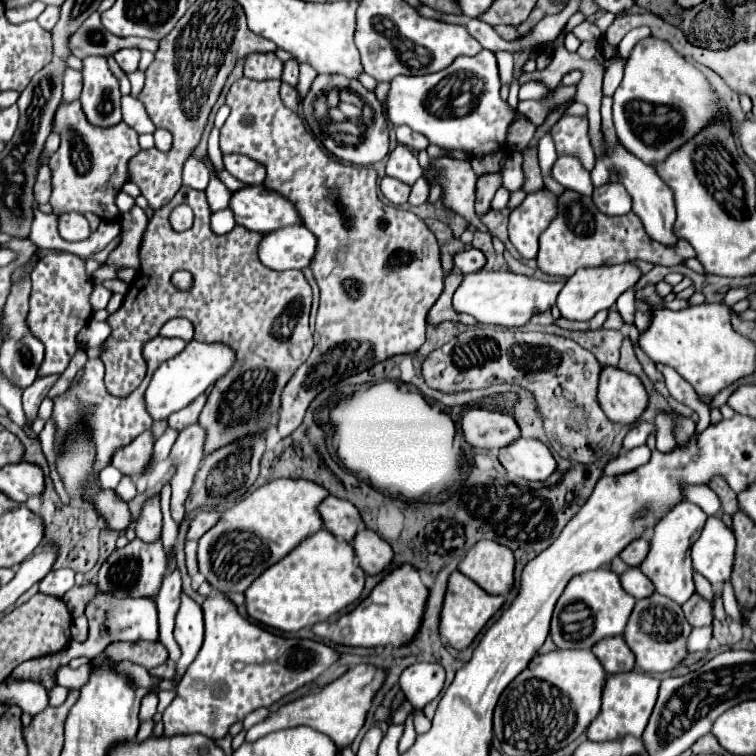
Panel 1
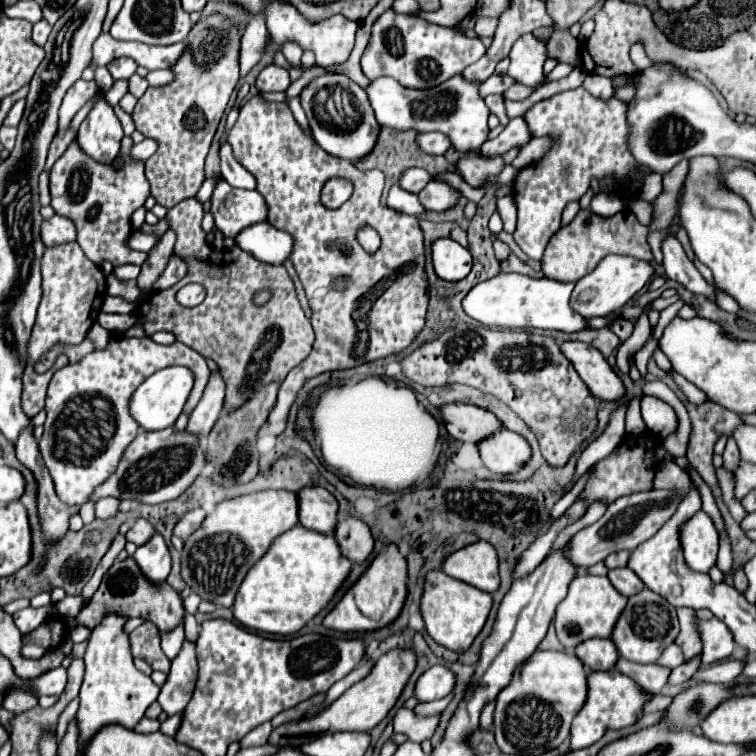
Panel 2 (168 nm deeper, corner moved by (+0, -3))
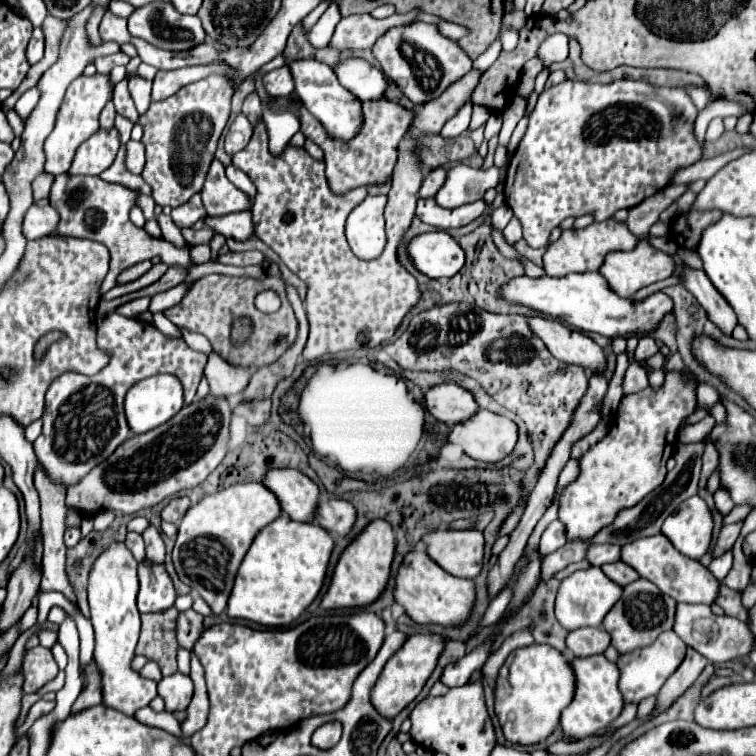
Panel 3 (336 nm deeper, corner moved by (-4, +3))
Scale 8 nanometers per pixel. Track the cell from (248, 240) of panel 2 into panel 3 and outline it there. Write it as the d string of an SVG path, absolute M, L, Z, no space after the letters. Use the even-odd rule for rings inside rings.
M236 212L232 216L222 216L220 220L212 220L210 216L206 218L206 224L224 234L226 238L234 240L248 240L254 236L254 222L252 222L252 212Z

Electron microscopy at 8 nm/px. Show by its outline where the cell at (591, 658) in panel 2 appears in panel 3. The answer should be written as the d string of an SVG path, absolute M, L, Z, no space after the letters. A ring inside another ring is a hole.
M580 628L568 634L566 646L572 656L586 658L586 656L602 654L610 646L610 638L604 628Z

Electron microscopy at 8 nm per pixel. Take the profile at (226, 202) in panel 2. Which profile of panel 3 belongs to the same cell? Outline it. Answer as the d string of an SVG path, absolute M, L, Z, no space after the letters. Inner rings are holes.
M218 160L212 162L200 194L202 194L204 208L206 208L208 216L212 216L212 218L252 208L252 198L248 198L248 194L238 190L226 178L224 166Z

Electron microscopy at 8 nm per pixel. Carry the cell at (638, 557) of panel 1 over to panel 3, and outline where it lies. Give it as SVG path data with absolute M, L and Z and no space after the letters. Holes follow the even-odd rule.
M600 544L600 546L592 546L586 554L586 558L594 564L594 566L602 566L608 562L616 562L620 560L620 546L616 544Z

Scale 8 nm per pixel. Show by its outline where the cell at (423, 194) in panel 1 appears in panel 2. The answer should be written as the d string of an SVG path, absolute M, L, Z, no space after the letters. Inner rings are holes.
M432 180L420 194L418 194L422 206L426 210L444 212L454 208L454 204L460 200L460 192L452 188L446 180Z

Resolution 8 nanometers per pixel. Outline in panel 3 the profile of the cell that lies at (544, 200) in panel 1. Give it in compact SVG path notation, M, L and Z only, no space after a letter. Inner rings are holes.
M566 80L562 84L556 84L548 90L544 90L530 114L530 124L528 124L528 130L522 138L522 142L518 144L518 150L514 152L512 160L510 160L510 166L508 166L508 176L506 176L506 184L504 184L504 196L506 196L506 202L508 206L512 208L512 212L516 214L516 218L520 220L522 228L524 228L524 240L528 242L528 246L532 248L544 248L548 246L548 234L568 216L582 216L582 214L588 214L592 212L596 216L596 222L600 220L606 220L610 216L614 216L616 210L622 210L622 208L632 208L636 204L640 204L642 200L650 198L652 194L656 194L658 190L662 190L672 174L682 168L682 166L690 166L694 162L700 160L700 154L702 154L702 146L696 144L696 138L694 138L694 132L692 132L692 126L694 126L694 120L696 120L696 106L692 104L692 100L688 98L688 94L682 90L682 88L664 88L664 86L654 86L654 84L648 84L648 82L638 82L638 80L618 80L614 84L588 84L588 82L574 82L574 80ZM672 120L682 120L680 124L676 124L676 128L670 126Z

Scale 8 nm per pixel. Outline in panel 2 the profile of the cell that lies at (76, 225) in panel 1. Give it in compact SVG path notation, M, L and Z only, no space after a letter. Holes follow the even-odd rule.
M52 216L48 220L42 220L40 236L42 236L44 246L58 246L64 242L76 240L76 228L72 220L64 216Z

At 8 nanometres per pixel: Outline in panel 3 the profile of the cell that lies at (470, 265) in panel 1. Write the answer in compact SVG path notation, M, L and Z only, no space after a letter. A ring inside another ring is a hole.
M442 230L416 236L410 242L410 256L416 268L430 278L450 278L466 262L462 246Z

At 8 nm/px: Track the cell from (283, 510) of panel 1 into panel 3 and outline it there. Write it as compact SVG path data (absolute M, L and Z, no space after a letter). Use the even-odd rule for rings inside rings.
M262 482L234 484L212 496L204 496L186 512L178 528L172 560L180 580L198 590L214 614L222 614L244 554L250 550L256 534L272 524L280 514L282 506L276 494Z

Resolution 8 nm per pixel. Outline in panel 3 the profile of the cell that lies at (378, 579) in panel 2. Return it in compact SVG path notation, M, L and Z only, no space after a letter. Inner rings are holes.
M374 520L340 556L338 566L332 574L330 588L324 594L320 606L324 610L340 610L340 608L362 608L376 602L390 580L394 554L396 538L390 524L386 520Z

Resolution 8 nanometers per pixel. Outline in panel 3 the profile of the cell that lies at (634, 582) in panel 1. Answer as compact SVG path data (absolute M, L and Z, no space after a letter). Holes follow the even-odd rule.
M618 560L618 562L612 562L612 564L604 564L602 566L602 572L610 578L610 580L614 580L618 586L626 586L626 584L632 584L632 580L638 580L640 576L638 576L638 572L632 568L632 566L628 566L626 562L622 562L622 560Z

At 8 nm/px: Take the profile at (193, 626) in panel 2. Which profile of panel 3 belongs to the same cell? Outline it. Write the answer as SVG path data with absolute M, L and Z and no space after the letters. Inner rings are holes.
M193 650L190 665L190 678L194 682L194 698L192 698L190 706L186 708L184 722L180 724L184 740L188 740L194 732L198 732L206 724L206 718L208 718L208 694L206 694L206 684L204 684L204 670Z

